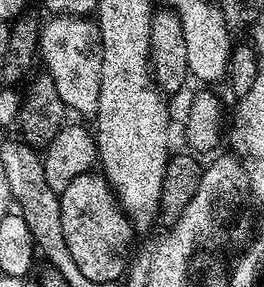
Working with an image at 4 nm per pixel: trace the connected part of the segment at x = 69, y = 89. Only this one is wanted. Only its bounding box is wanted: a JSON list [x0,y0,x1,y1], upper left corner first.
[39,16,102,118]

